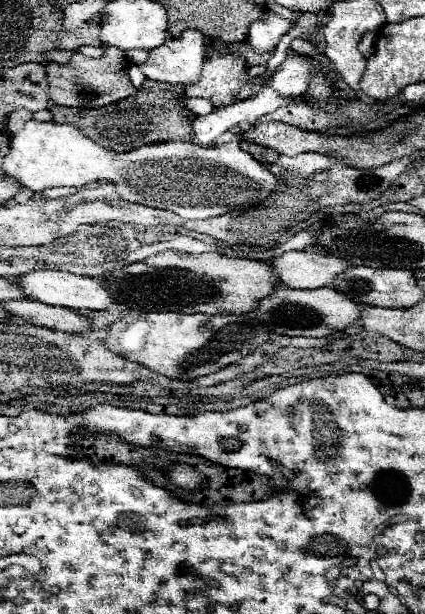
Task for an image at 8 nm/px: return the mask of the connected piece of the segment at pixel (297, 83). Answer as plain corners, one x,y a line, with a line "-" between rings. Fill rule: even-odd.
289,56
271,76
269,86
285,98
299,96
309,86
309,58

